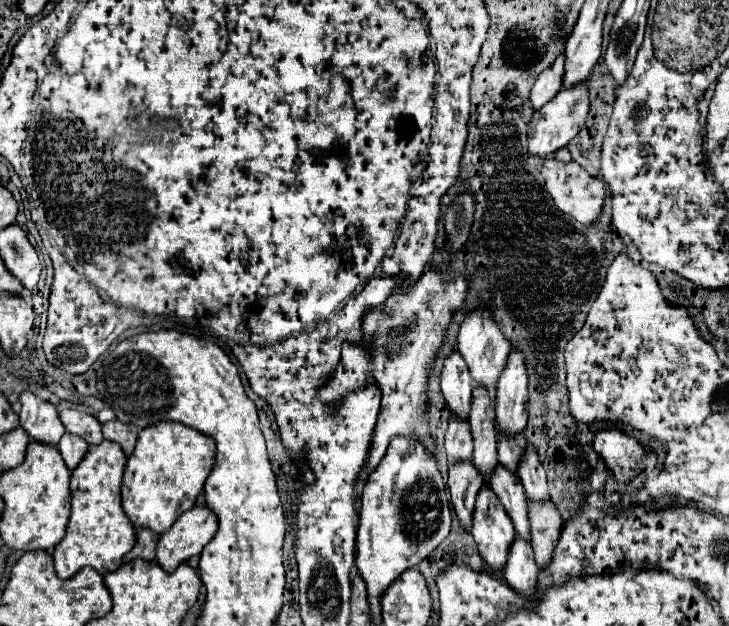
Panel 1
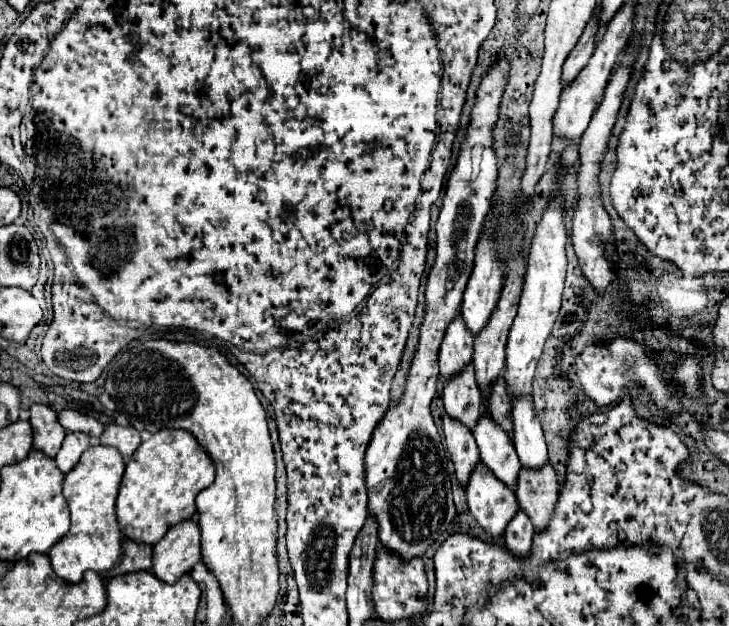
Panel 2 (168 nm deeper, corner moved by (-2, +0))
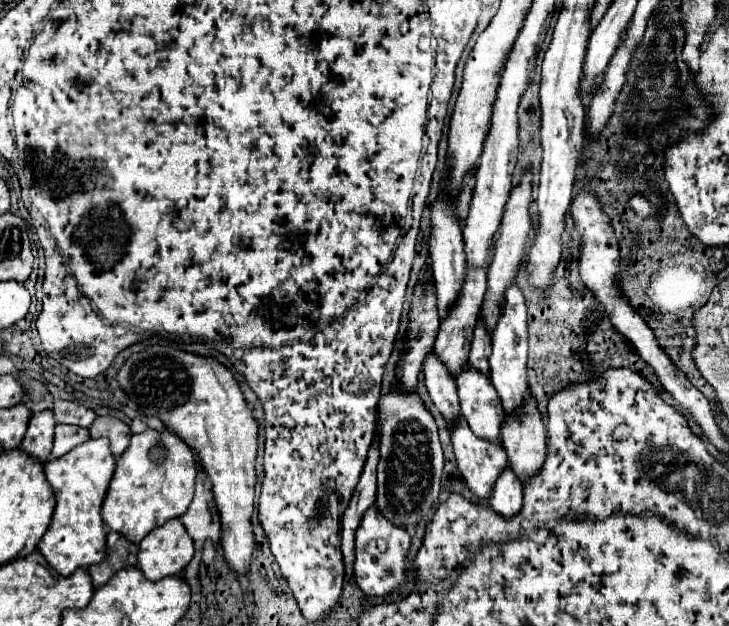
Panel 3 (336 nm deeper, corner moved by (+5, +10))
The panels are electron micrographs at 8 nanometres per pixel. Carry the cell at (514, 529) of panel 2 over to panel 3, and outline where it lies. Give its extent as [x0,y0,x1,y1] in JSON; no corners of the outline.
[488,468,522,518]

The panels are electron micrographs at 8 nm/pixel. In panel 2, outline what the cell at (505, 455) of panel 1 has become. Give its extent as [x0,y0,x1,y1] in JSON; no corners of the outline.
[487,376,513,436]

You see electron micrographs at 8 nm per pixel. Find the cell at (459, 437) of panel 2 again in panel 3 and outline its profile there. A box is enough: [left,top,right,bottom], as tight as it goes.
[422,354,460,428]

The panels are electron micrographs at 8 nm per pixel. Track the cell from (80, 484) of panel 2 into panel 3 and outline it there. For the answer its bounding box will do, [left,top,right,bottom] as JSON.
[38,438,116,576]

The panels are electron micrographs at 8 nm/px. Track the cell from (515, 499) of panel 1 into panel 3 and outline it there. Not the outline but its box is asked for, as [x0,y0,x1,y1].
[456,366,506,444]

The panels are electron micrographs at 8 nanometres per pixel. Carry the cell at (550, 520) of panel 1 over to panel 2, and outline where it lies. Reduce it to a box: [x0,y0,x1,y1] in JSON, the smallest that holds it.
[515,462,559,530]

